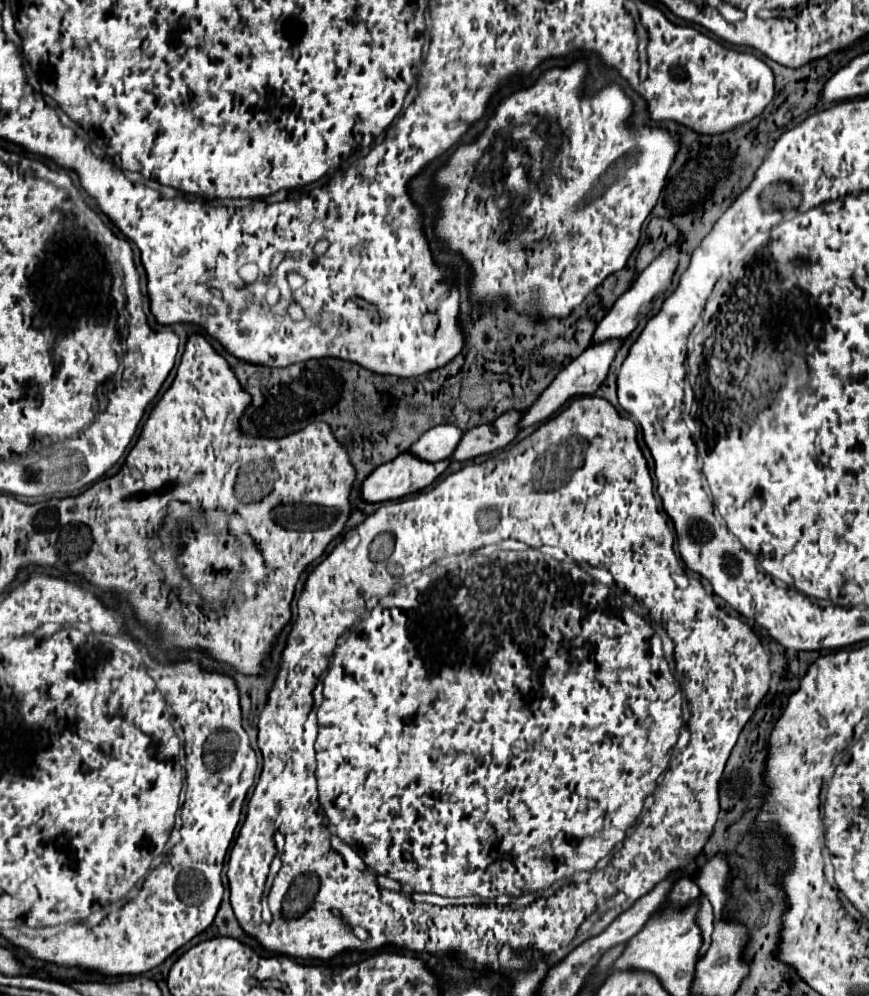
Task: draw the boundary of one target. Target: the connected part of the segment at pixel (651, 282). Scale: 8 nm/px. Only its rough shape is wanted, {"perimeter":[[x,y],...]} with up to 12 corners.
{"perimeter":[[680,242],[616,300],[592,344],[626,340],[670,286]]}

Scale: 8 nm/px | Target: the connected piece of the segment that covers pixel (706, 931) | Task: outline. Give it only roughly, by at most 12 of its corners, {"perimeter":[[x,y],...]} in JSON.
{"perimeter":[[706,894],[700,900],[698,926],[704,938],[704,950],[710,946],[714,928],[712,904]]}

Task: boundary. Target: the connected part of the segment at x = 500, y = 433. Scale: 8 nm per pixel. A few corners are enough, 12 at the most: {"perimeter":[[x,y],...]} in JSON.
{"perimeter":[[520,412],[464,432],[450,460],[464,462],[508,446]]}

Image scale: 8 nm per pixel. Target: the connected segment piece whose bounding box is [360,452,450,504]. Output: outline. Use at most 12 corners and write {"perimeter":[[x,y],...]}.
{"perimeter":[[410,454],[378,466],[360,486],[364,502],[398,500],[430,486],[450,460]]}

